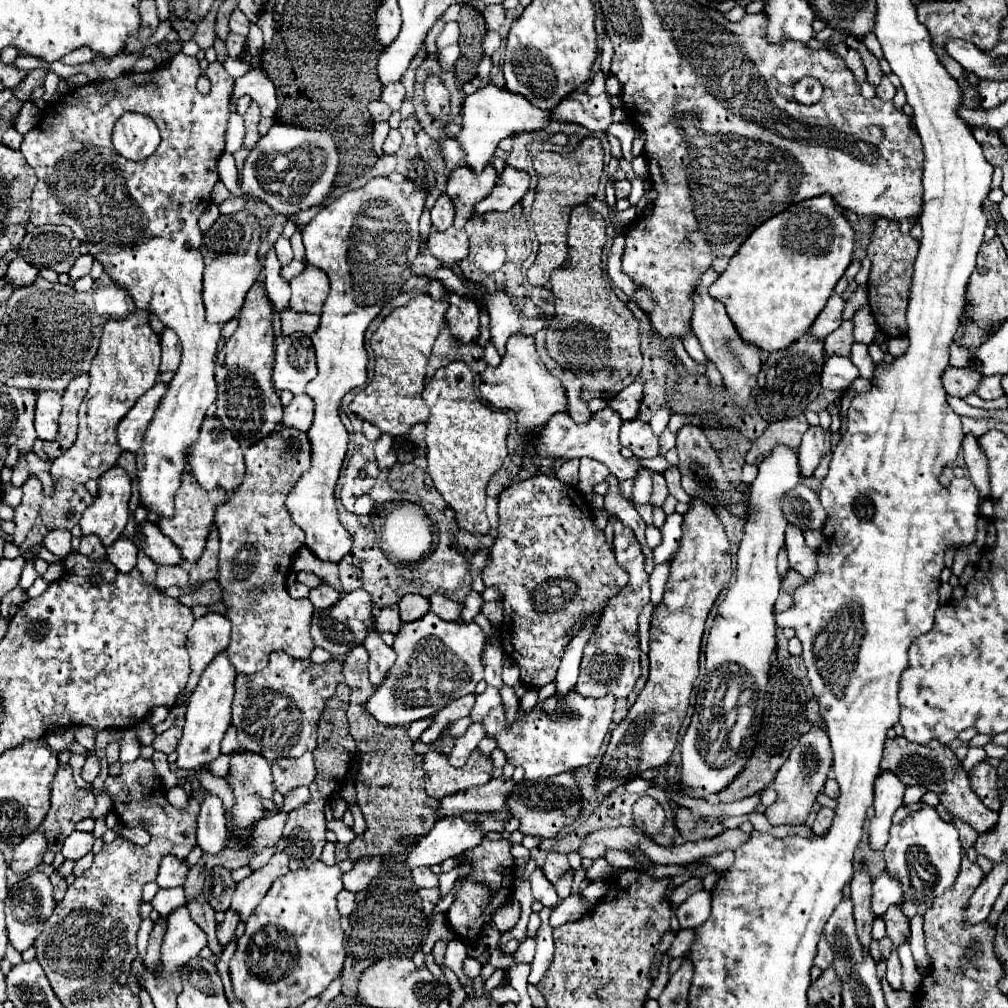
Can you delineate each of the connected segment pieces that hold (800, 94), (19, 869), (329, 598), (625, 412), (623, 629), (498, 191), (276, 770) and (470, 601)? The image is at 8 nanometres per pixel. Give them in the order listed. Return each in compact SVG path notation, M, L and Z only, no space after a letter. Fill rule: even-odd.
M804 77L800 79L796 85L794 85L794 97L800 101L800 103L816 103L822 95L822 85L818 83L816 77Z
M40 831L30 833L28 837L22 839L22 843L18 843L14 847L14 857L10 861L10 869L16 875L26 875L32 869L36 869L42 863L42 857L46 853L46 839Z
M322 583L318 589L310 591L310 595L308 595L308 599L310 599L312 605L314 605L314 611L330 609L330 605L336 605L338 597L340 597L340 595L338 595L328 583Z
M636 379L630 387L626 387L622 393L618 393L612 401L608 401L608 405L612 409L616 409L624 421L630 421L630 419L638 419L638 403L642 401L642 393L644 393L644 387L642 387L642 379Z
M612 519L614 527L614 551L616 561L626 567L630 575L630 583L608 601L590 641L584 647L580 677L576 683L576 691L582 697L604 697L606 693L614 693L618 699L628 697L634 689L636 679L640 677L640 649L638 649L638 615L646 603L650 603L650 585L648 573L644 571L644 555L638 539L632 529L624 527L618 519Z
M506 167L504 173L498 177L494 191L490 197L482 199L474 211L476 213L488 213L488 211L506 211L512 205L520 203L522 197L528 193L530 187L530 175L516 167Z
M304 753L298 759L276 759L272 761L274 787L280 795L288 795L300 785L310 785L316 777L312 753Z
M470 591L470 595L466 597L466 603L464 603L464 609L462 609L462 621L470 623L474 619L474 615L480 613L482 603L484 603L482 597L476 591Z

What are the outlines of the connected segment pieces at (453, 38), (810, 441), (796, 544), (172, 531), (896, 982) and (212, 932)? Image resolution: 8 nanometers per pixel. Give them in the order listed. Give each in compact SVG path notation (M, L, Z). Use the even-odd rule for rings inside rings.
M452 21L452 23L446 23L446 27L444 27L444 31L438 35L438 39L436 39L436 47L438 49L442 49L442 47L448 47L448 45L452 45L452 43L458 43L458 23L456 21Z
M810 427L800 443L798 449L798 465L800 465L800 475L802 477L812 477L814 469L818 467L826 447L824 447L826 433L822 427Z
M788 525L786 527L786 551L788 551L788 561L790 561L790 567L800 573L802 577L810 579L818 565L816 565L816 551L812 551L804 537L802 537L802 531L794 525Z
M182 473L182 485L176 493L176 507L174 507L174 517L162 517L158 521L160 531L174 541L174 545L182 551L182 557L190 563L196 563L198 557L202 557L208 533L212 529L214 523L214 509L222 503L228 501L228 495L224 489L214 489L214 491L206 491L198 485L198 481L194 481L194 477L190 473Z
M894 949L894 953L892 953L890 959L888 959L886 981L890 983L890 987L892 987L894 991L900 991L900 989L902 989L902 967L900 967L900 961L898 961L898 953L896 953L896 949Z
M202 897L190 901L188 905L188 911L190 911L190 917L192 921L208 935L208 947L210 951L214 953L214 957L218 959L222 955L222 945L218 945L218 939L216 939L216 921L214 921L214 909L210 905L206 905L206 901Z

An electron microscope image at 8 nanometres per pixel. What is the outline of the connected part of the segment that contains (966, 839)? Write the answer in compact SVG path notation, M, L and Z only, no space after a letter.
M950 817L948 823L954 823L954 827L958 829L958 833L960 833L960 841L962 841L962 849L964 849L964 851L970 849L970 847L974 845L978 833L976 833L968 823L964 823L964 821L958 819L958 817Z

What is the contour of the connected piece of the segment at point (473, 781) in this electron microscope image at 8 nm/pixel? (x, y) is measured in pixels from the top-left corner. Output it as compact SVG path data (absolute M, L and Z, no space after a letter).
M430 751L424 755L426 793L434 799L442 799L476 785L486 785L492 779L492 771L492 759L478 751L474 751L460 769L454 769L448 763L448 757L442 753Z

